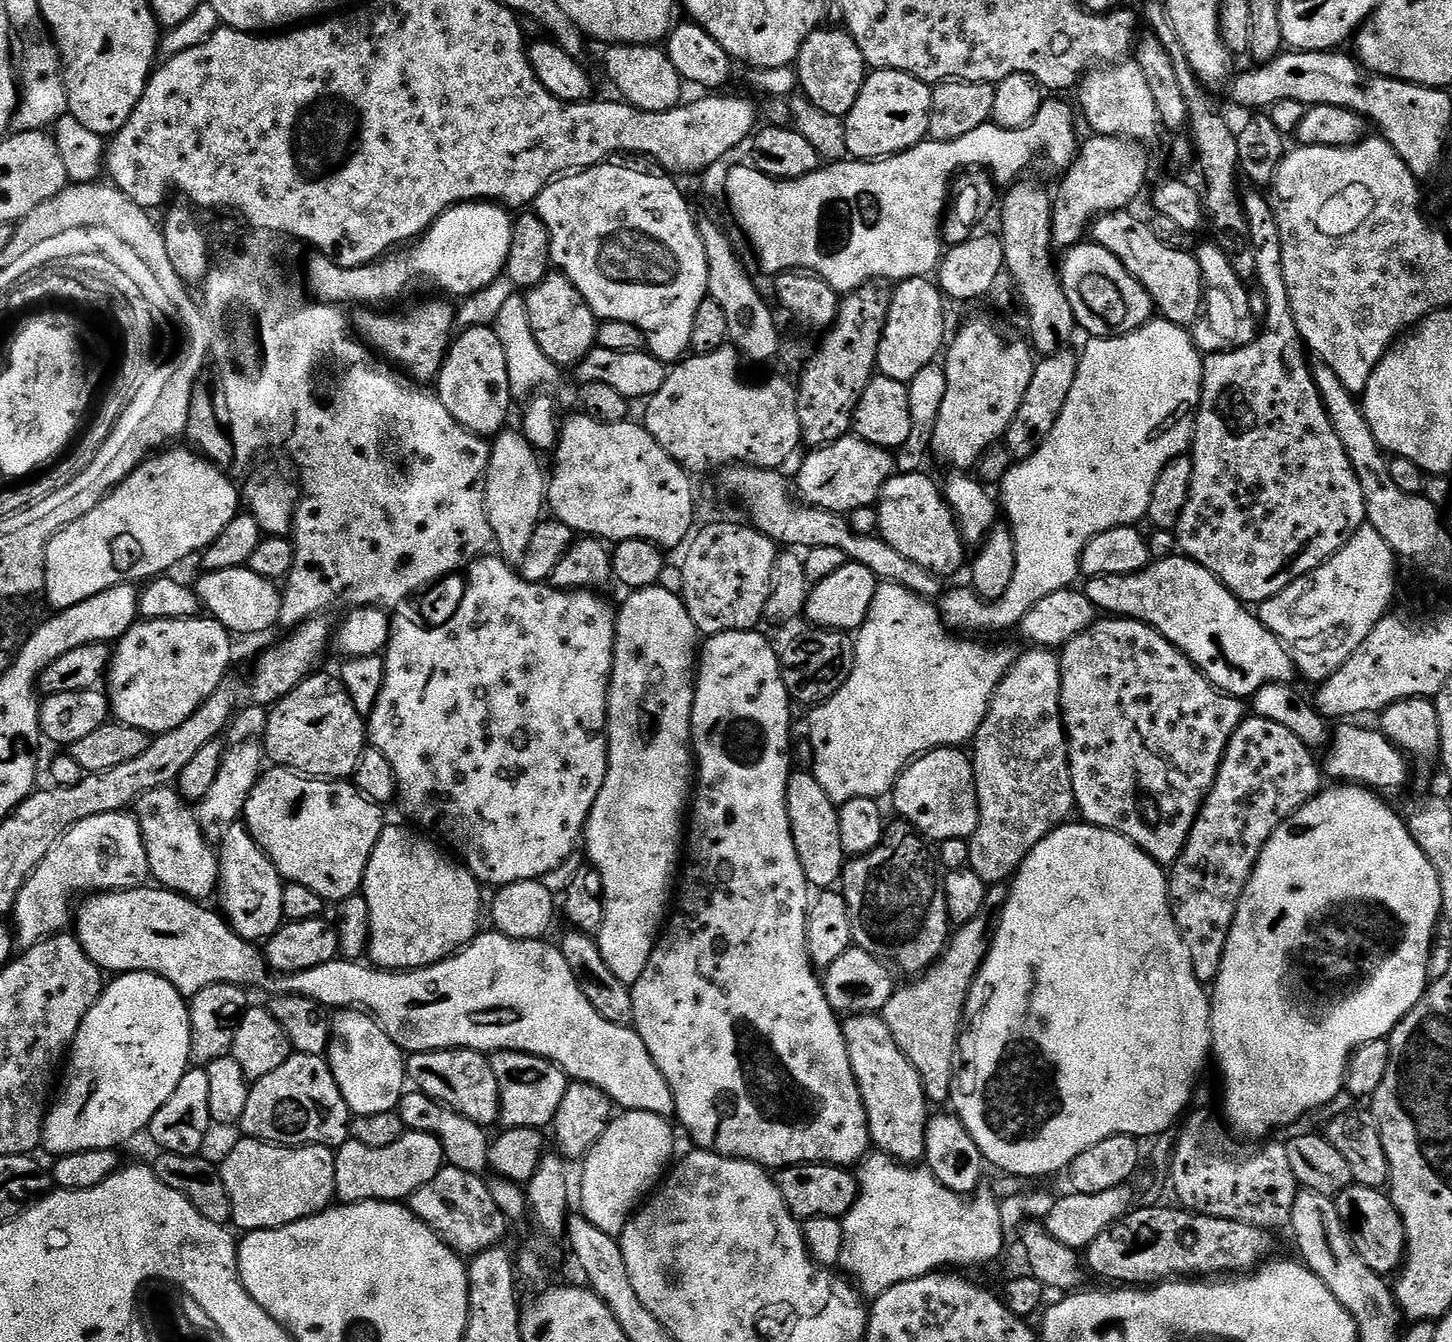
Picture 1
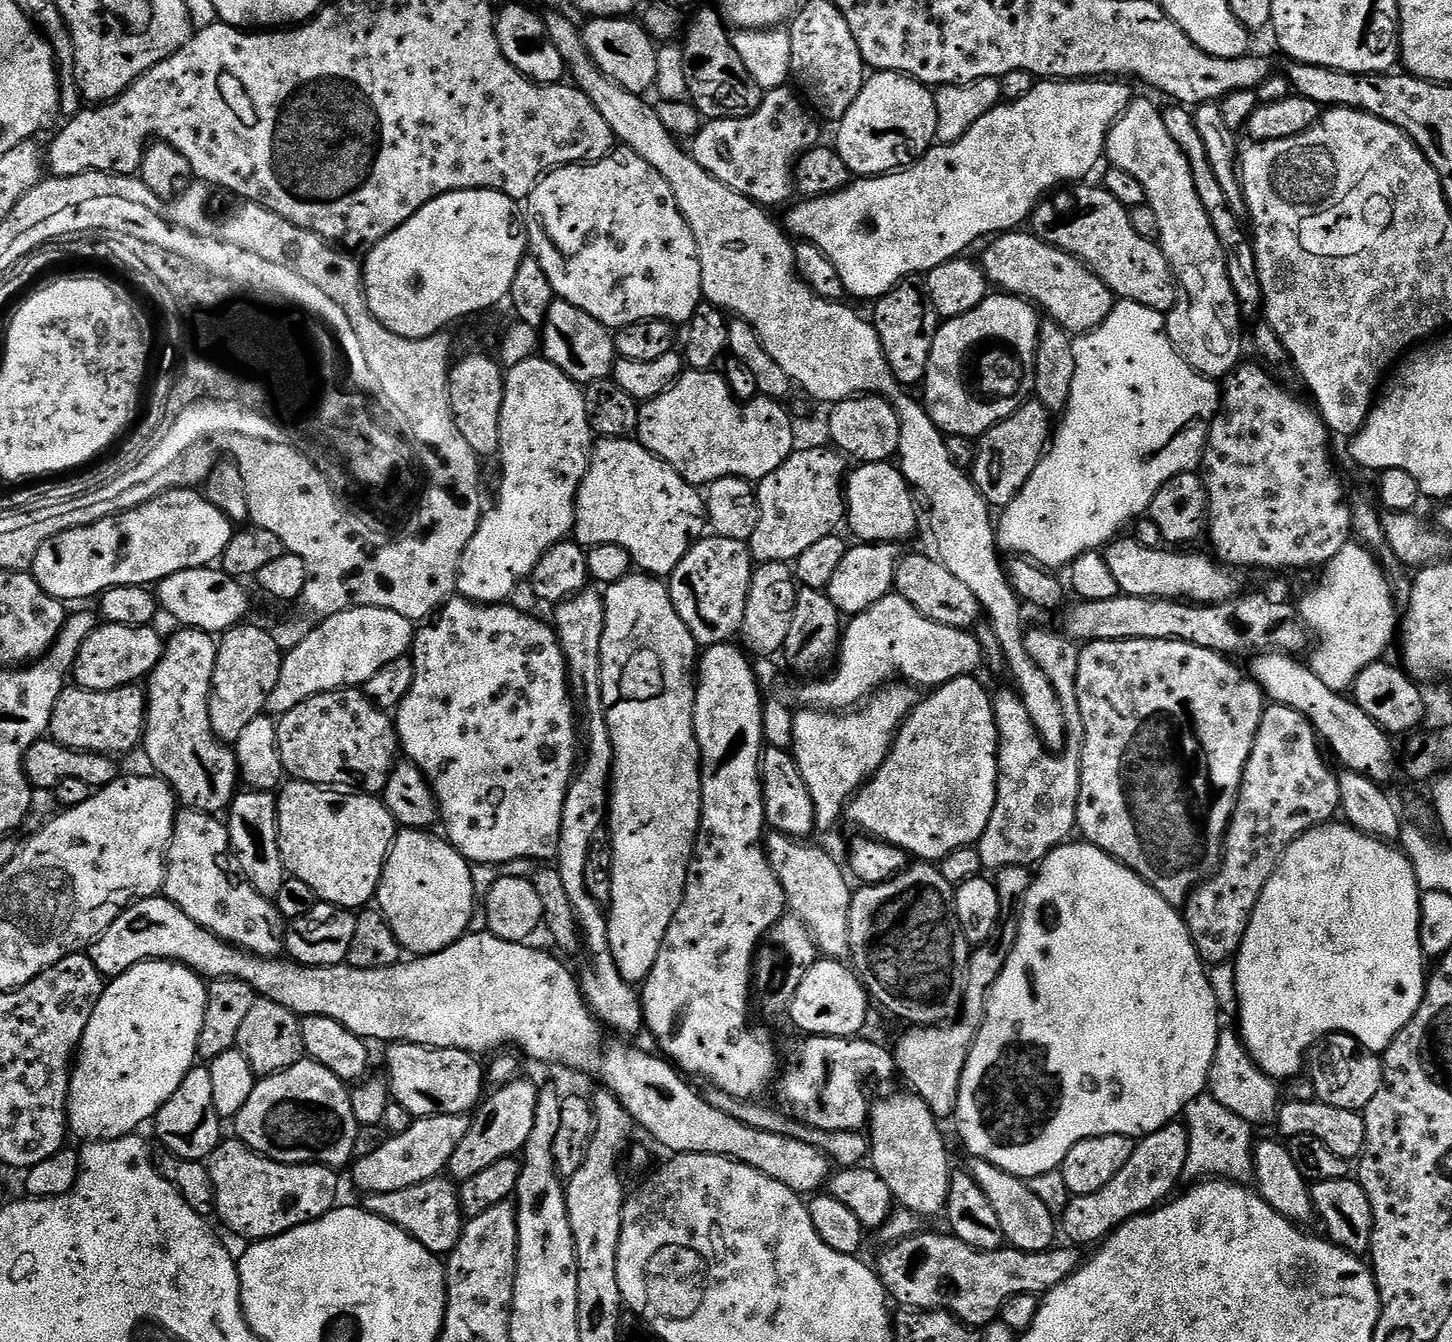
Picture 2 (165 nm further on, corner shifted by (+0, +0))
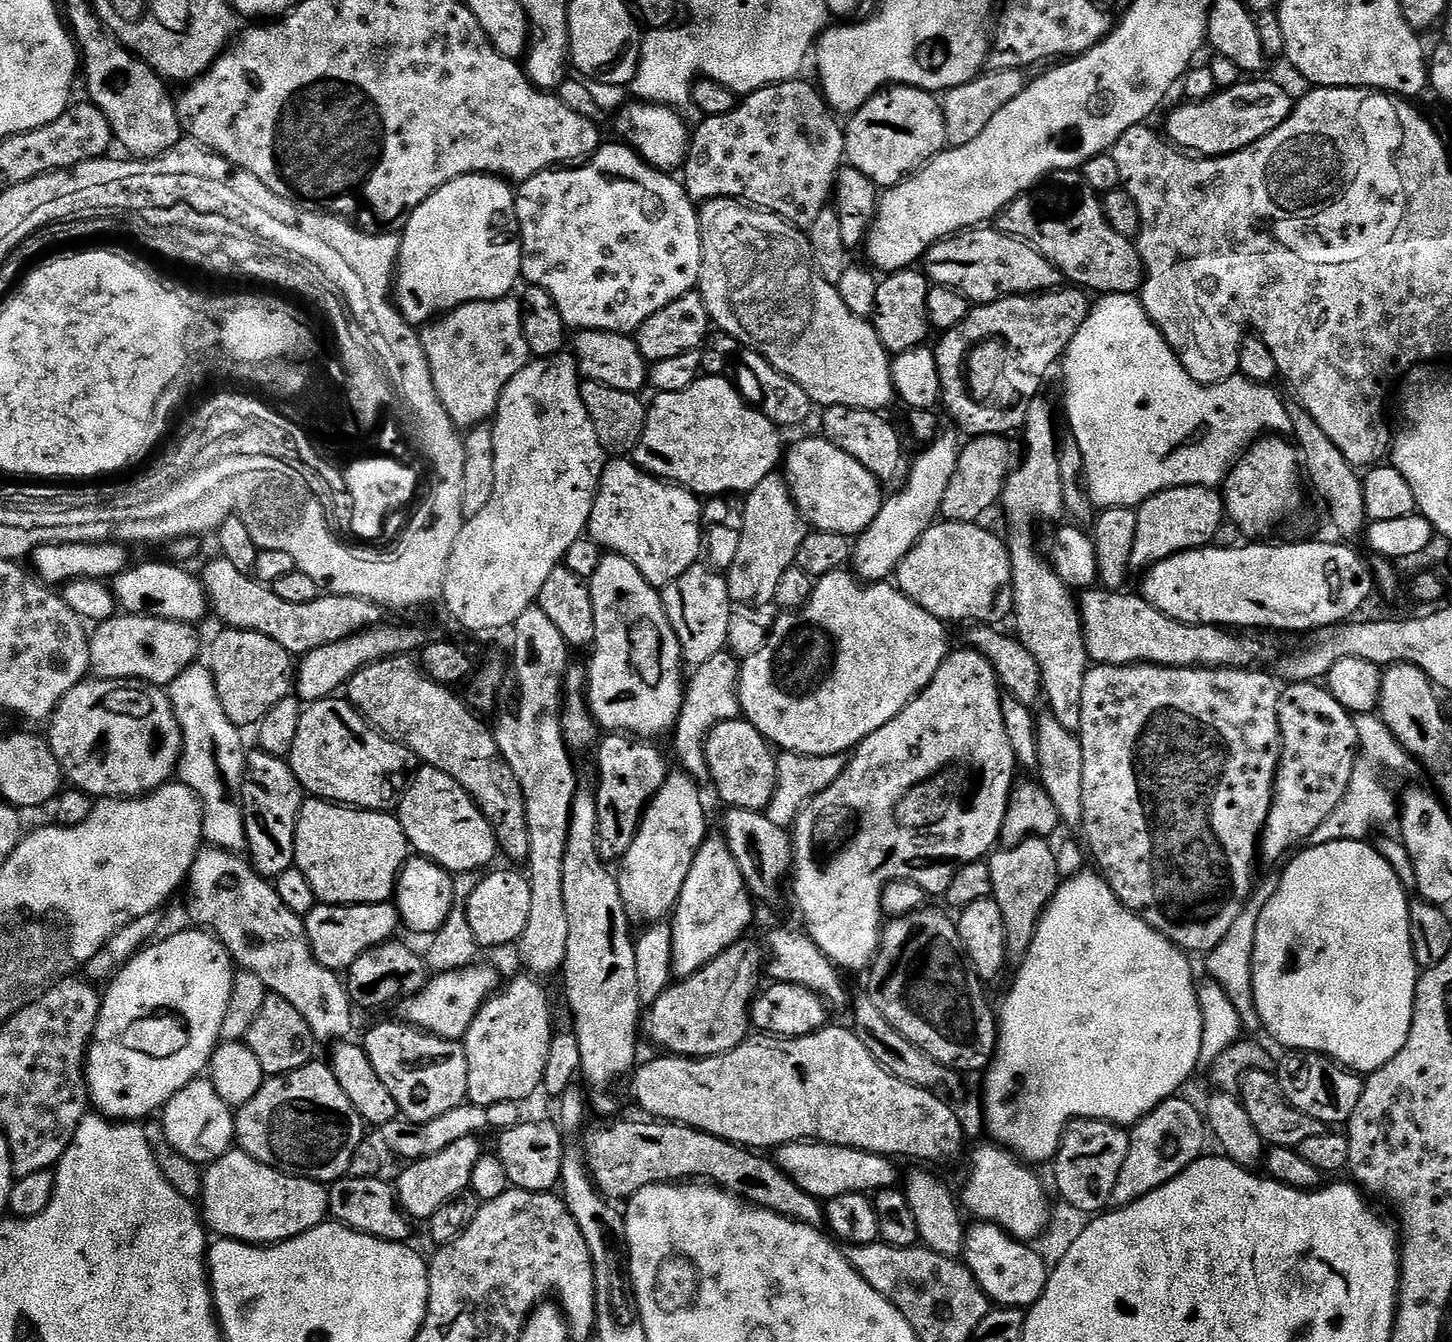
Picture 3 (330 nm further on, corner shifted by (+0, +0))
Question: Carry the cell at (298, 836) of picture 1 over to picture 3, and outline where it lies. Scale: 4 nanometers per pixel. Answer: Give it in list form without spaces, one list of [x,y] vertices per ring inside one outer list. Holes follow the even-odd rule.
[[[319,798],[305,799],[296,818],[295,867],[306,874],[321,904],[386,904],[395,897],[396,879],[410,858],[410,845],[392,812],[370,812]]]

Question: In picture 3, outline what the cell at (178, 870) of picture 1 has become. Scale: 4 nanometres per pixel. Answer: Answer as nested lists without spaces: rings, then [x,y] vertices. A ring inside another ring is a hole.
[[[211,846],[201,847],[192,864],[192,871],[188,873],[186,892],[187,888],[192,895],[188,900],[188,912],[196,923],[193,925],[210,930],[216,939],[223,942],[225,950],[243,971],[253,972],[258,974],[258,978],[262,978],[271,995],[286,998],[286,1002],[290,1002],[290,1006],[294,1006],[294,1010],[298,1010],[302,1018],[306,1018],[317,1041],[340,1042],[351,1037],[348,1035],[352,1032],[354,1005],[348,998],[345,981],[341,977],[339,980],[336,977],[339,975],[333,969],[324,968],[316,961],[302,917],[294,914],[290,906],[286,906],[286,902],[278,898],[275,887],[265,877],[259,876],[243,855]]]

